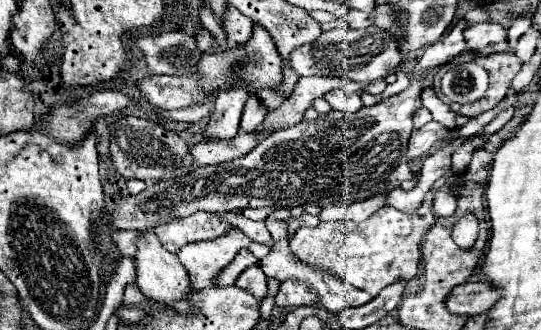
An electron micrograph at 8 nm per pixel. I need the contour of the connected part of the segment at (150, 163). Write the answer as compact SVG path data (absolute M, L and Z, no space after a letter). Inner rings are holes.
M123 116L109 126L109 140L111 140L109 144L111 162L123 178L157 182L157 180L179 178L193 170L191 166L193 158L189 154L187 142L177 132L171 132L151 120Z

